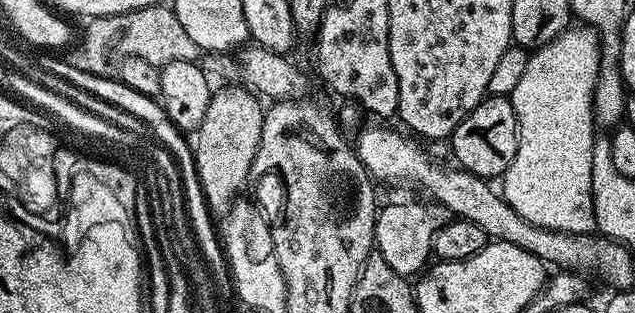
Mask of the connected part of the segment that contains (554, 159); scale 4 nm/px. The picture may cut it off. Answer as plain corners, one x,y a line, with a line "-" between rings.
570,27
565,32
560,33
551,43
545,45
541,49
536,49
529,53
529,62
527,63
527,71
523,71
519,84
515,87
515,91
511,94
511,100
515,107
515,115
517,116
517,150
515,151
515,159
511,163
511,167
506,171
503,178
503,196
507,204
513,206
513,209
520,217
525,219
527,223
538,225
544,229
554,229
559,233
591,233
594,232
597,220
593,214
593,192
591,191
591,155
593,154
593,143
595,140
595,118
593,115
593,92
595,91
595,83
599,75
599,59
601,58
601,42
598,34
589,27

